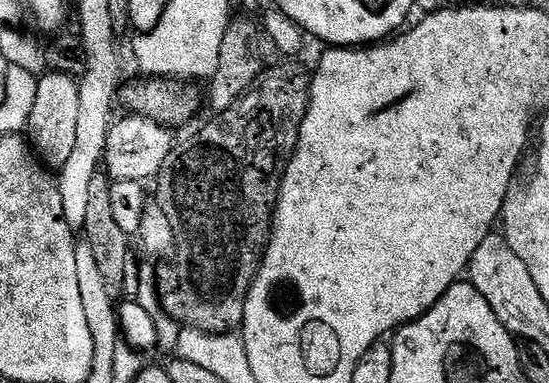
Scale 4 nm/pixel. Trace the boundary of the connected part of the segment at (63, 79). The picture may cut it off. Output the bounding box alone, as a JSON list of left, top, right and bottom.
[27,71,79,170]

